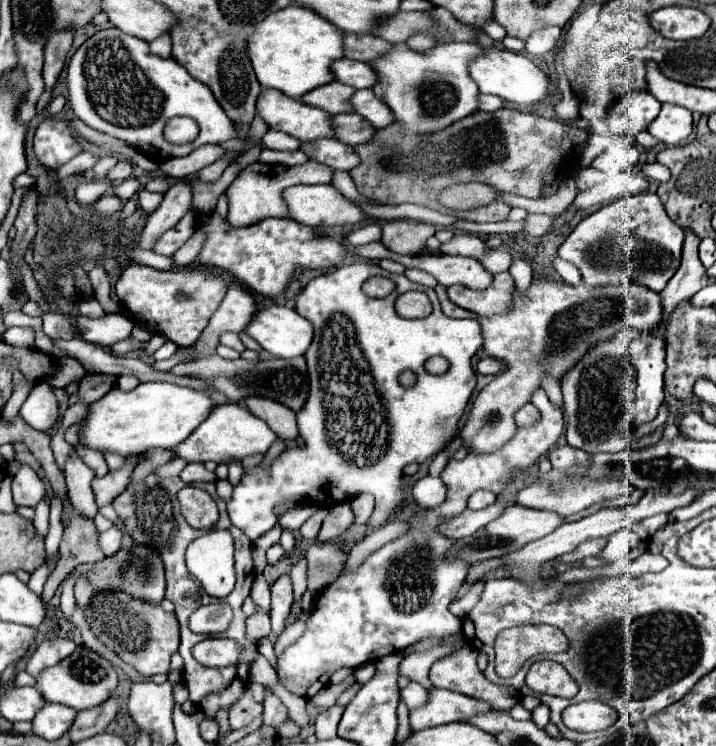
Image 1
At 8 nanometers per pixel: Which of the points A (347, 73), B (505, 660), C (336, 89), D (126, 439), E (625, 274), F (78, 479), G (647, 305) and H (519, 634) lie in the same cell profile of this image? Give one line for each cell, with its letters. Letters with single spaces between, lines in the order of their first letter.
A
B H
C
D
E
F
G

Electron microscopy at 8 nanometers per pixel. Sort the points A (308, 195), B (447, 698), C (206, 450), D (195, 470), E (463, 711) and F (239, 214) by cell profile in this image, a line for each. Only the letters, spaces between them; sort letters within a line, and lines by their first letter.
A
B E
C
D
F

